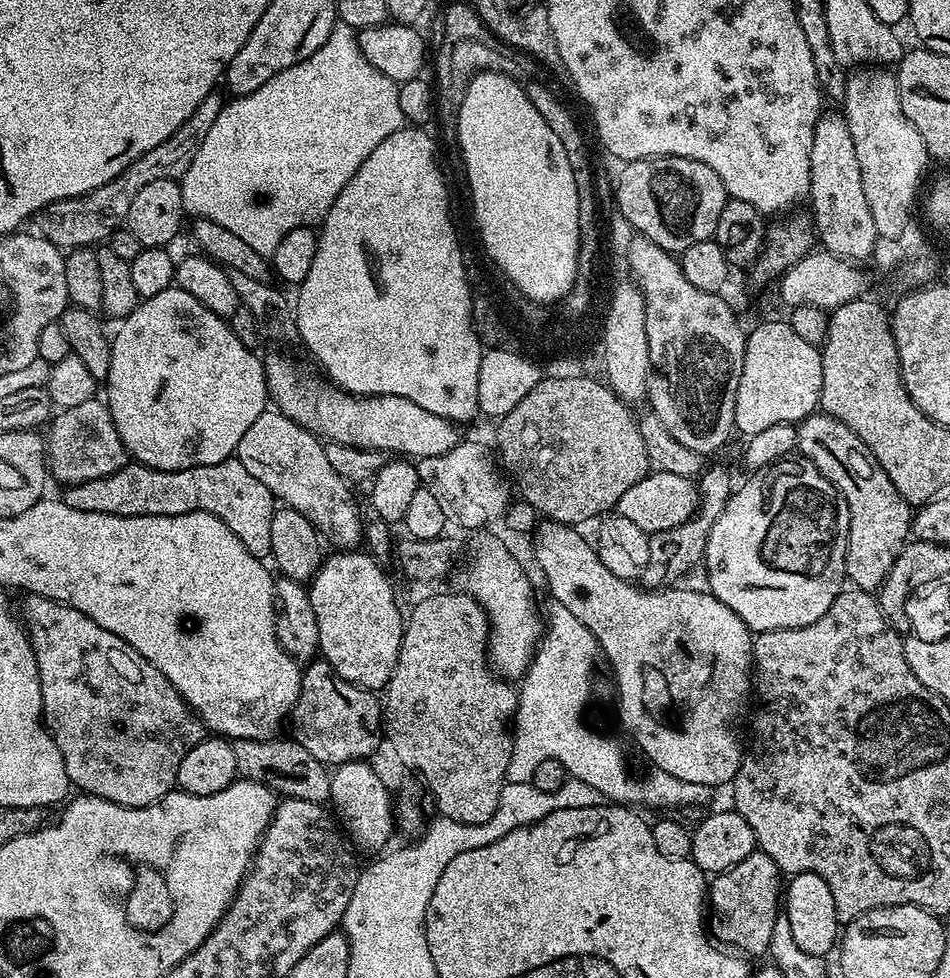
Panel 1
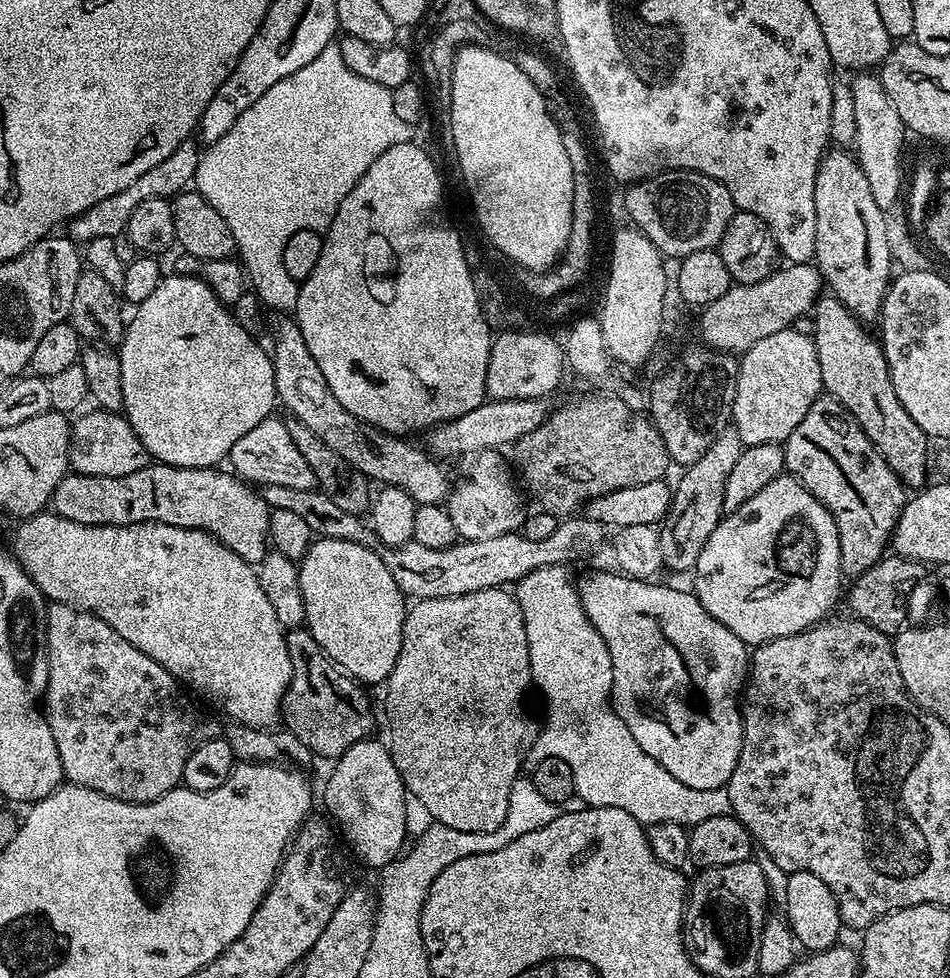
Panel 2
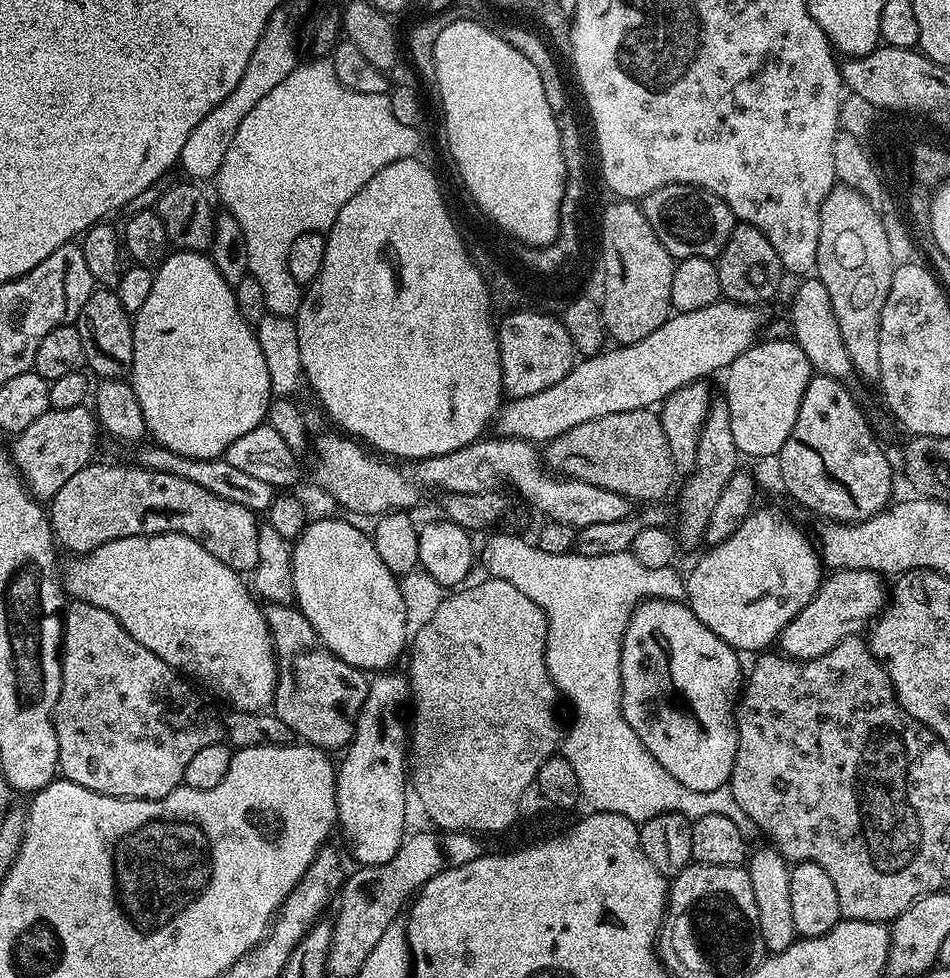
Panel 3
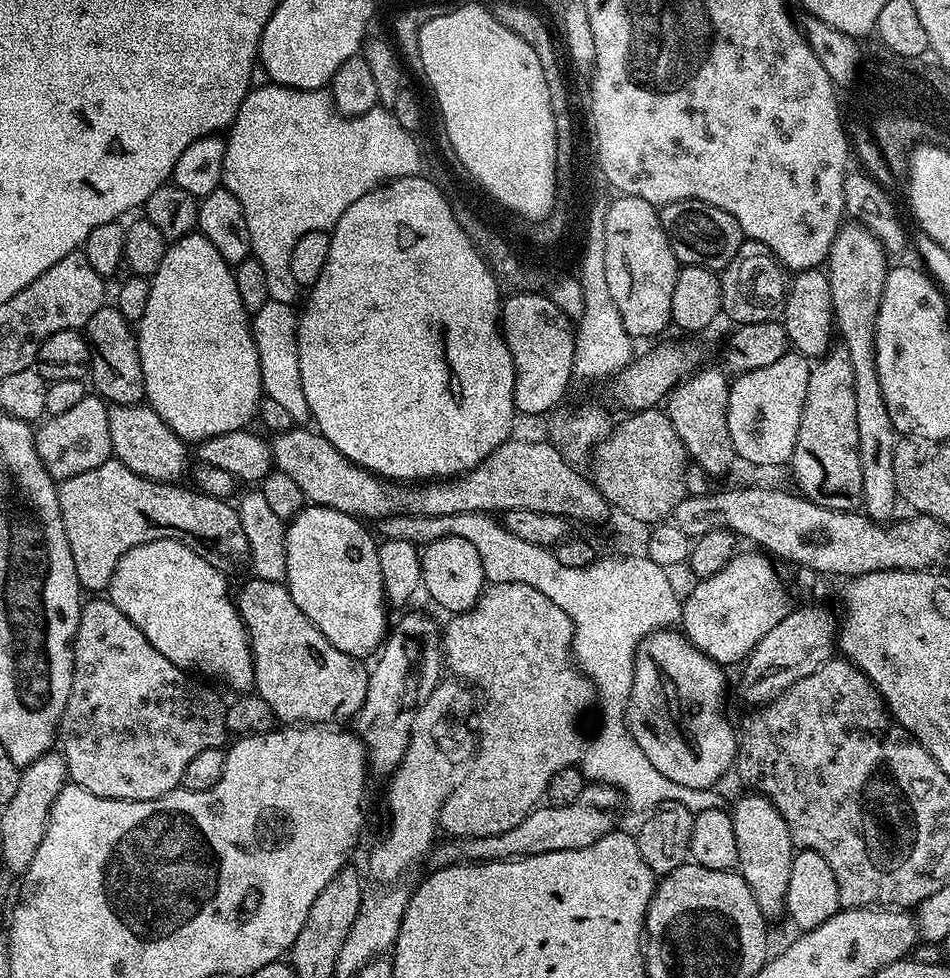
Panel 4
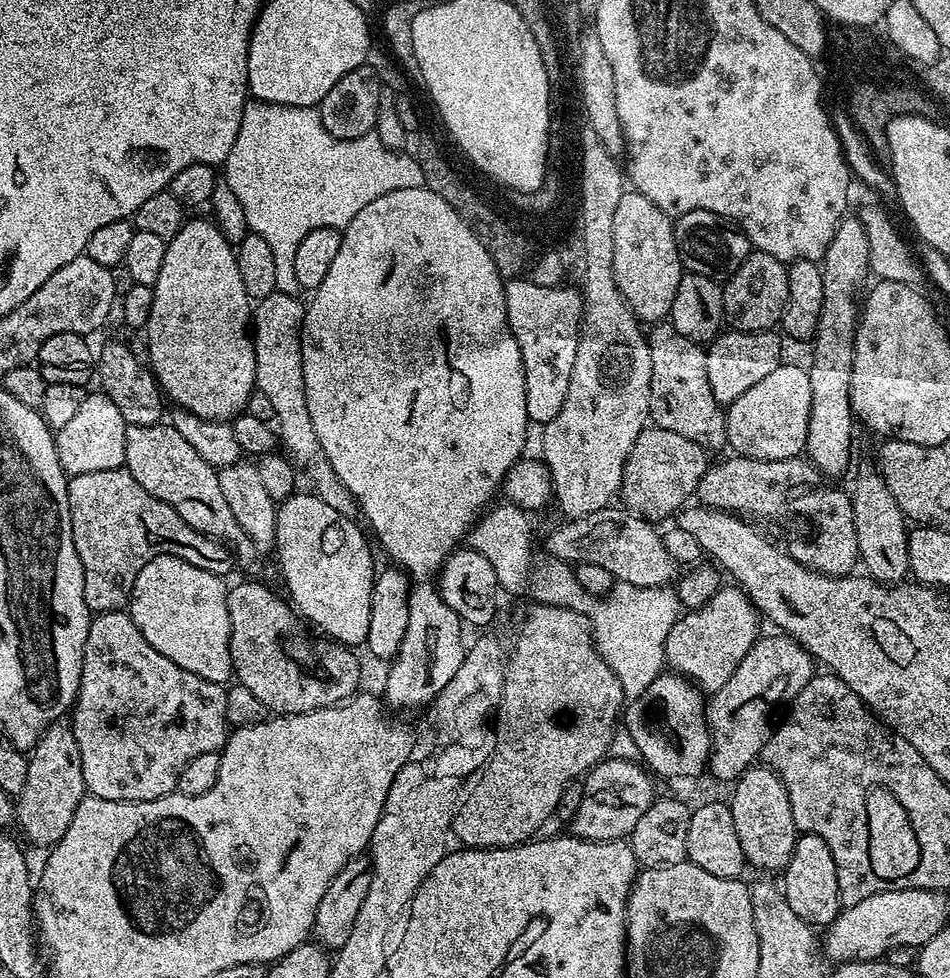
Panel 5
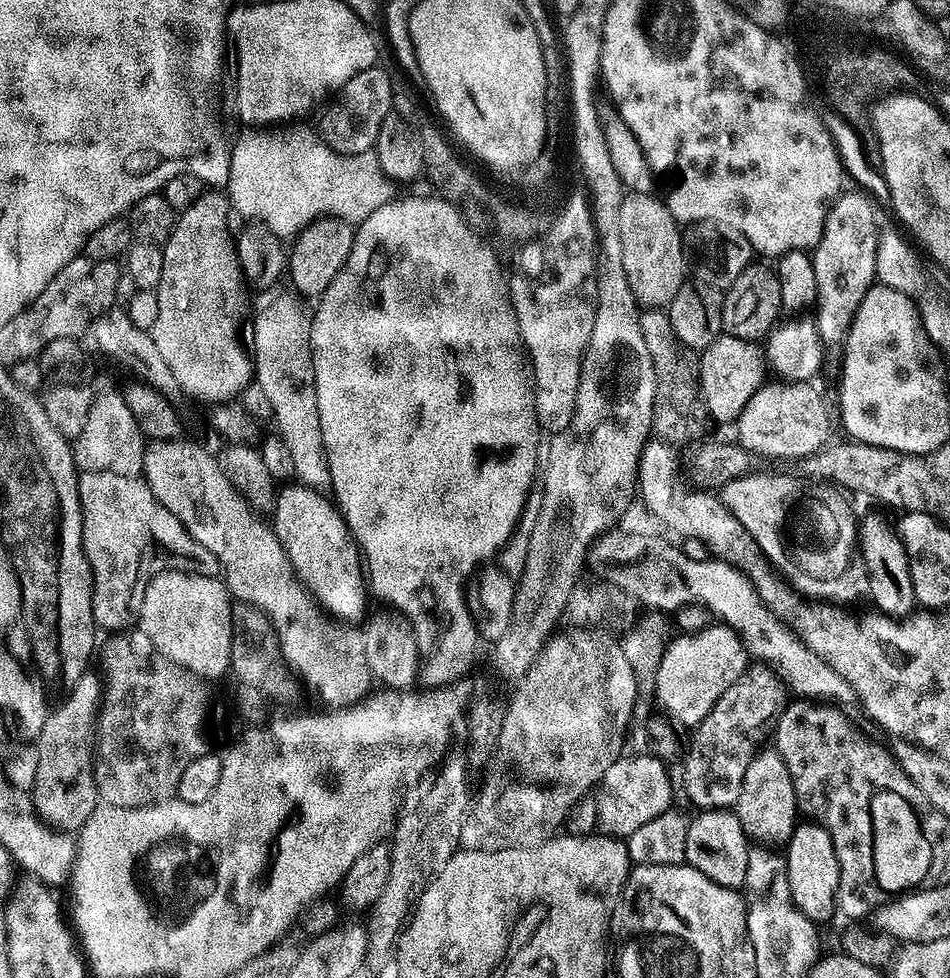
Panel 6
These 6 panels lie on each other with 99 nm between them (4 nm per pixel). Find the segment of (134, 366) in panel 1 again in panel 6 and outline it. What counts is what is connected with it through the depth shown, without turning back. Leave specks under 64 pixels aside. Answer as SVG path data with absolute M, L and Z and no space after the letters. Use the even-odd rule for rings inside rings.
M206 190L196 201L194 206L190 206L176 217L176 225L172 227L172 233L166 243L163 244L164 257L162 258L162 282L155 290L158 298L158 319L154 321L151 333L154 338L154 346L158 346L158 351L162 353L162 365L167 368L168 375L174 381L175 387L181 388L188 395L196 400L208 400L207 402L228 402L239 393L245 384L251 384L254 380L254 365L249 353L240 345L240 327L244 324L244 311L248 308L249 289L244 283L244 275L238 262L236 253L236 242L234 239L234 209L228 201L227 195L220 190Z

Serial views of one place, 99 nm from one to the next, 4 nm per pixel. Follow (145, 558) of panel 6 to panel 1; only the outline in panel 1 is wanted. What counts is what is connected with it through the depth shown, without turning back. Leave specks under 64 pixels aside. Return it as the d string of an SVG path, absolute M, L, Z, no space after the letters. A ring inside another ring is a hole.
M229 458L210 466L194 466L190 470L167 472L154 470L144 464L129 462L106 478L94 478L90 482L69 484L63 489L62 499L74 510L101 512L115 516L173 516L205 512L222 518L226 526L250 550L261 558L271 557L270 522L278 507L278 501L242 462Z

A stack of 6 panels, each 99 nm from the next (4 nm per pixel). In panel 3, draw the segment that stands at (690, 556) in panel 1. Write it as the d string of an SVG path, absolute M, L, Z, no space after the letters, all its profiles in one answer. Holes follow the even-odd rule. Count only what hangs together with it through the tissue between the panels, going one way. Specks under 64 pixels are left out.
M723 398L713 399L706 422L700 427L698 450L696 451L696 469L687 473L684 489L680 492L678 505L678 523L680 532L678 540L681 545L700 544L704 531L710 522L710 514L714 514L714 505L718 502L718 494L730 482L730 478L738 470L738 453L734 442L734 430L730 430L730 410L728 402Z

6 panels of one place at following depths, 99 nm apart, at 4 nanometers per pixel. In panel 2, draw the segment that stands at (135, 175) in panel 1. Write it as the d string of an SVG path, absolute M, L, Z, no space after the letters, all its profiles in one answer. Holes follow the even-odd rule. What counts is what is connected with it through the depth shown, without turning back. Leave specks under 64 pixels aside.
M195 139L183 140L178 146L178 150L174 150L174 154L170 154L170 158L158 162L158 166L154 166L154 170L146 170L146 174L142 174L142 178L137 180L129 179L126 190L122 190L110 198L102 198L102 202L98 202L90 210L77 216L67 225L67 235L76 242L87 242L94 238L119 237L119 232L121 235L127 229L130 214L134 214L135 208L141 202L147 202L149 198L162 198L163 200L175 198L181 192L193 187L201 151L201 145Z

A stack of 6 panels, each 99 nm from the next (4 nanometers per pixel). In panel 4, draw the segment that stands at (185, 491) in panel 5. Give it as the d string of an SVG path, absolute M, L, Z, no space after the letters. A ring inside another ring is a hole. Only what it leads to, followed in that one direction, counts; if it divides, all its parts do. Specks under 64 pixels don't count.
M118 404L109 407L108 417L113 457L121 460L130 470L134 470L134 474L151 480L176 482L181 479L179 476L184 471L184 475L189 471L189 445L180 440L178 434L174 434L170 426L166 426L166 422L162 422L162 418L158 418L158 414L151 408Z

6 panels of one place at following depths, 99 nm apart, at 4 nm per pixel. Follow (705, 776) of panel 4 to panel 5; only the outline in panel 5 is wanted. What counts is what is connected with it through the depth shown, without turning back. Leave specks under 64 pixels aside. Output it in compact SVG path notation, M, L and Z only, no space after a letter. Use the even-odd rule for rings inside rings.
M661 674L654 678L646 694L627 705L622 720L628 723L625 724L626 731L638 746L639 759L657 777L696 776L705 771L708 757L712 754L706 696L691 680L685 680L679 674Z

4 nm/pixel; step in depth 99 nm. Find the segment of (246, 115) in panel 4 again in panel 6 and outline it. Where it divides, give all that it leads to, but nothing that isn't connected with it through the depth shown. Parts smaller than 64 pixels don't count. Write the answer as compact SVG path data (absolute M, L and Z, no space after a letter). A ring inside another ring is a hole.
M288 126L283 130L248 130L240 141L232 144L226 195L237 217L248 216L244 218L265 224L281 240L288 242L299 236L306 225L321 218L347 220L355 226L361 220L370 218L378 206L386 206L393 199L393 183L380 169L375 151L344 156L324 143L313 129L311 132L308 128L296 127L300 126Z

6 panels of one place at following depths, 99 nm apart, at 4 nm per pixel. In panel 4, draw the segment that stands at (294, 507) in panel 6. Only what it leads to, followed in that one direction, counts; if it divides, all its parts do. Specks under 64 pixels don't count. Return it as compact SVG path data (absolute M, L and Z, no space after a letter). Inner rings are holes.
M320 504L305 506L286 524L286 583L298 610L302 610L302 614L306 614L306 618L310 618L338 650L357 658L368 658L372 651L373 655L383 645L390 628L390 620L388 624L388 616L384 613L386 601L382 569L378 567L378 540L363 526L357 517L323 508Z

